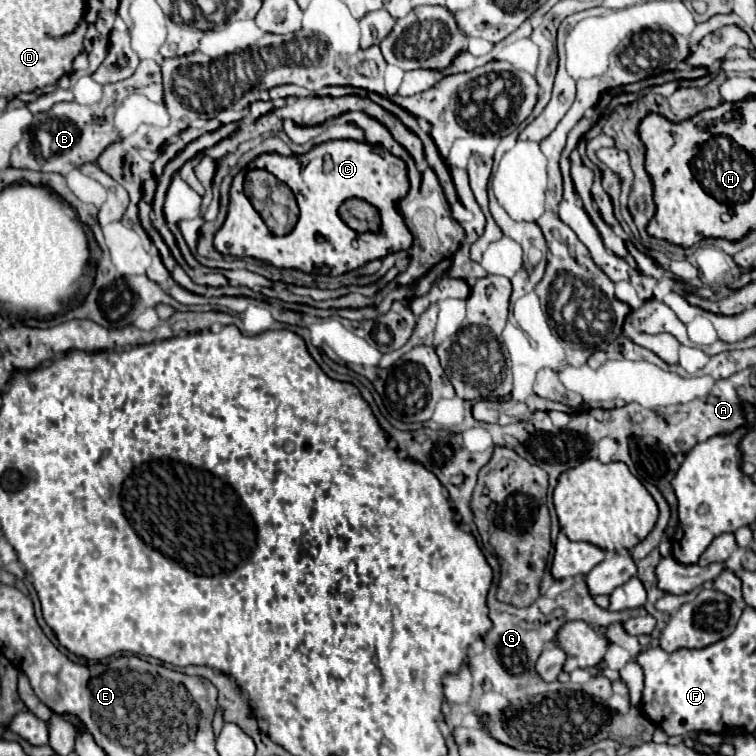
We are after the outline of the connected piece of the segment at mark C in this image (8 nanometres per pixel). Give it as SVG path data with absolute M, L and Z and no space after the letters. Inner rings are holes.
M330 140L314 146L304 156L286 158L280 154L262 154L248 166L248 169L255 168L274 172L278 180L290 186L300 204L300 220L296 228L286 236L270 234L261 216L244 194L243 185L247 173L244 169L232 181L228 216L214 236L214 246L222 254L240 258L250 256L276 268L294 268L306 274L316 274L322 266L326 266L330 274L340 276L372 260L382 260L392 252L408 250L412 246L412 234L398 210L400 200L408 194L410 188L408 170L406 164L400 158L392 156L384 146L372 146L368 142L356 140ZM350 198L366 200L368 204L374 204L378 208L382 216L380 234L358 234L342 222L338 208Z

